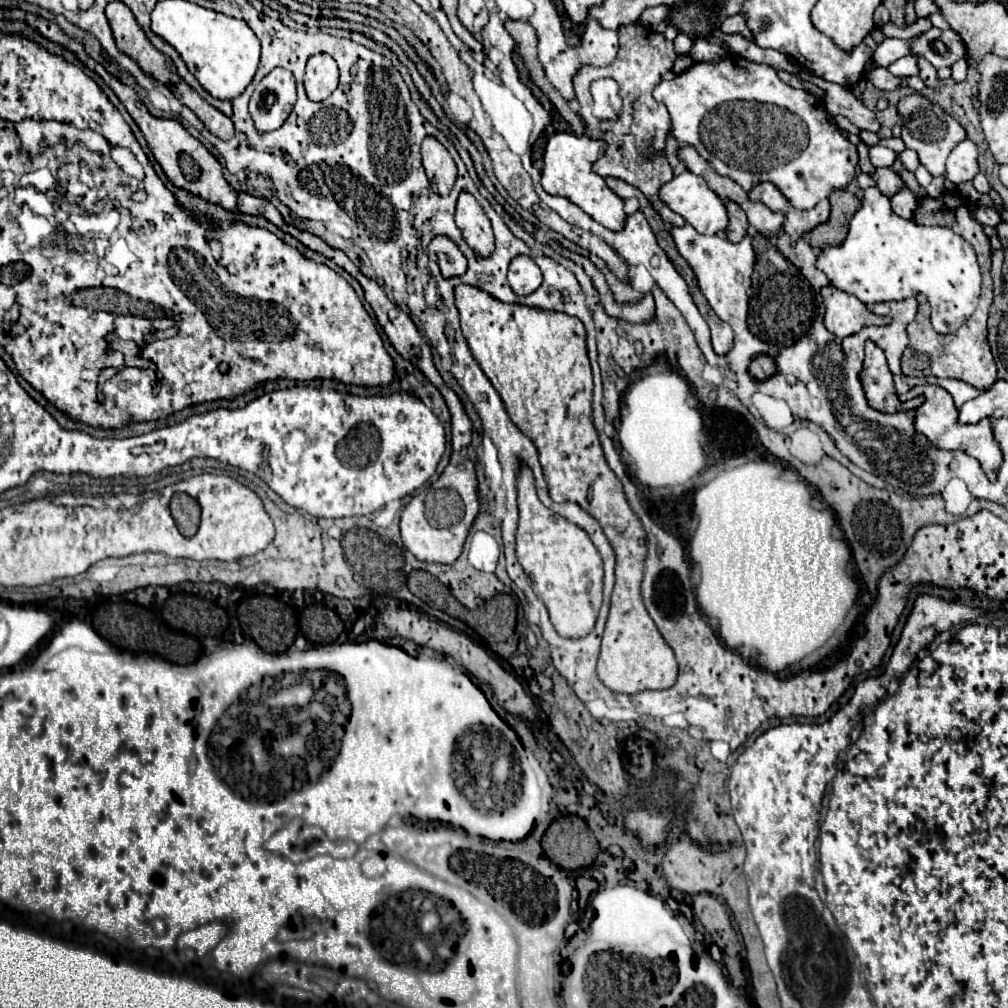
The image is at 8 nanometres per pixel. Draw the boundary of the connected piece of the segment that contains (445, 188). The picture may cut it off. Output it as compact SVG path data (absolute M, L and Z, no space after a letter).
M425 137L421 143L421 155L423 155L423 167L431 181L431 187L439 195L447 195L457 179L457 165L449 151L435 139Z

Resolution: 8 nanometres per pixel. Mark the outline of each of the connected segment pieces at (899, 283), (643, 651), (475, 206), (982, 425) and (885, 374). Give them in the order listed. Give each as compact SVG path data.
M869 187L865 191L863 207L849 221L849 235L845 243L823 249L817 259L817 267L829 277L831 285L855 295L865 305L901 301L907 297L917 297L917 293L927 295L931 311L937 311L937 333L943 335L957 331L973 315L981 291L981 271L975 249L961 235L949 231L949 227L917 225L915 221L895 215L889 205L889 197L885 197L877 187Z
M473 285L455 287L455 305L473 357L501 395L513 423L539 451L551 499L575 501L583 509L595 503L595 513L599 513L595 517L615 551L617 581L597 663L599 679L615 693L633 695L645 689L669 689L677 679L677 661L641 597L647 545L639 545L639 539L645 537L645 531L627 503L621 481L605 461L591 421L593 379L583 323L559 311L501 303Z
M461 191L457 199L457 213L455 213L455 223L463 233L463 239L471 245L471 249L481 255L489 257L493 253L493 231L491 231L491 221L481 209L481 205L475 201L475 197L467 191Z
M923 385L923 395L925 395L925 403L917 409L917 417L915 417L915 429L919 433L923 433L935 447L941 449L961 449L965 453L969 453L971 457L975 457L983 471L987 473L987 477L993 481L997 477L997 471L1003 463L1003 455L1001 449L993 437L993 429L991 429L991 419L981 419L979 423L961 423L959 421L959 411L953 403L953 397L939 385Z
M867 341L865 345L861 383L871 407L883 413L897 413L901 409L901 401L895 393L895 383L887 367L885 353L873 341Z

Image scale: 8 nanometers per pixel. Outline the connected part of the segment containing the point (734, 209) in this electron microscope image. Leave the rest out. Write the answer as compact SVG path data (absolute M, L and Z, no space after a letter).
M725 201L725 205L727 205L727 211L729 211L729 225L727 225L727 229L725 229L725 237L727 237L731 243L739 243L739 241L747 235L747 227L749 227L747 215L745 215L745 211L743 211L737 203L733 203L733 201Z

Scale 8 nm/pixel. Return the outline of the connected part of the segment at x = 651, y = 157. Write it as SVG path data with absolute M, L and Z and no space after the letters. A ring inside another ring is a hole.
M631 23L631 25L621 25L619 27L619 53L617 59L607 65L607 67L581 67L581 71L573 77L577 101L581 105L579 115L585 121L587 135L591 139L603 139L607 141L607 151L603 157L593 165L593 171L601 177L617 177L623 179L637 189L643 191L643 195L651 201L651 205L659 211L665 223L673 227L683 227L685 219L677 213L673 213L661 199L659 199L659 189L667 181L673 179L673 169L665 157L665 139L671 131L671 119L663 103L653 99L653 89L657 83L661 83L663 73L673 69L675 59L679 57L673 49L673 43L667 41L661 33L643 27L641 23ZM601 77L615 77L615 81L621 85L623 93L623 109L615 121L599 121L593 117L591 109L591 93L589 85L595 79ZM647 147L653 147L653 153L647 151Z

